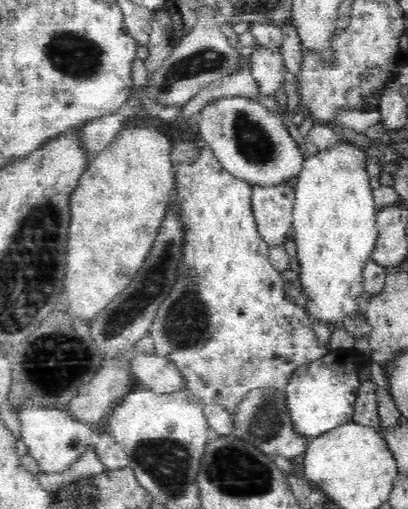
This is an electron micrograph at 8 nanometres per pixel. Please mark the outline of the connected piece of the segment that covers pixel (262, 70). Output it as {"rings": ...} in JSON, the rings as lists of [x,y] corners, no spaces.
{"rings":[[[256,45],[250,58],[260,95],[275,98],[285,83],[286,65],[281,48]]]}

